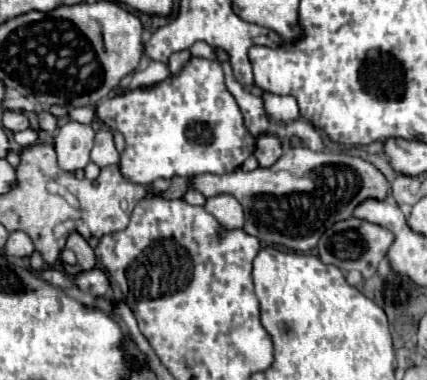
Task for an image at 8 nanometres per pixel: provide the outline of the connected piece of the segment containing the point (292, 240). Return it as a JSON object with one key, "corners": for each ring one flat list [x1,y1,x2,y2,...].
{"corners":[[305,146,299,148,291,148,287,150,273,166,269,168,255,168,251,172,243,172,241,168,237,168,231,174,225,176,217,176,217,174,197,174,191,178,171,178,171,186,167,192,163,192,165,198,183,198,185,192,189,190,189,186,193,190,199,190,201,194,205,194,205,198,217,196,217,194,231,194,235,196,243,210,245,210,245,232,259,238,261,242,273,246,285,246,289,250,297,250,297,252,309,252,317,246,321,234,331,228,335,222,339,220,347,220,351,218,355,206,359,206,363,200,367,198,377,198,383,200,389,188,389,182,385,180,385,176,369,162,343,154,343,152,313,152]]}

